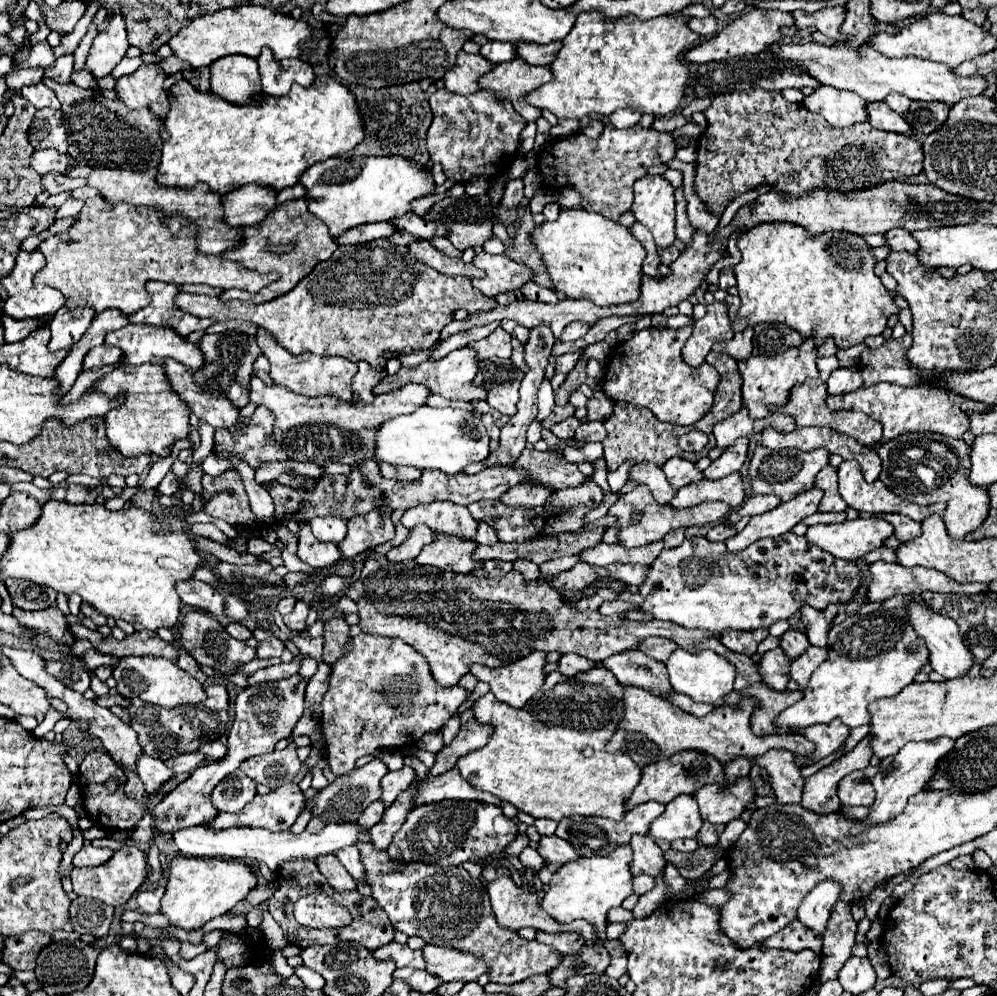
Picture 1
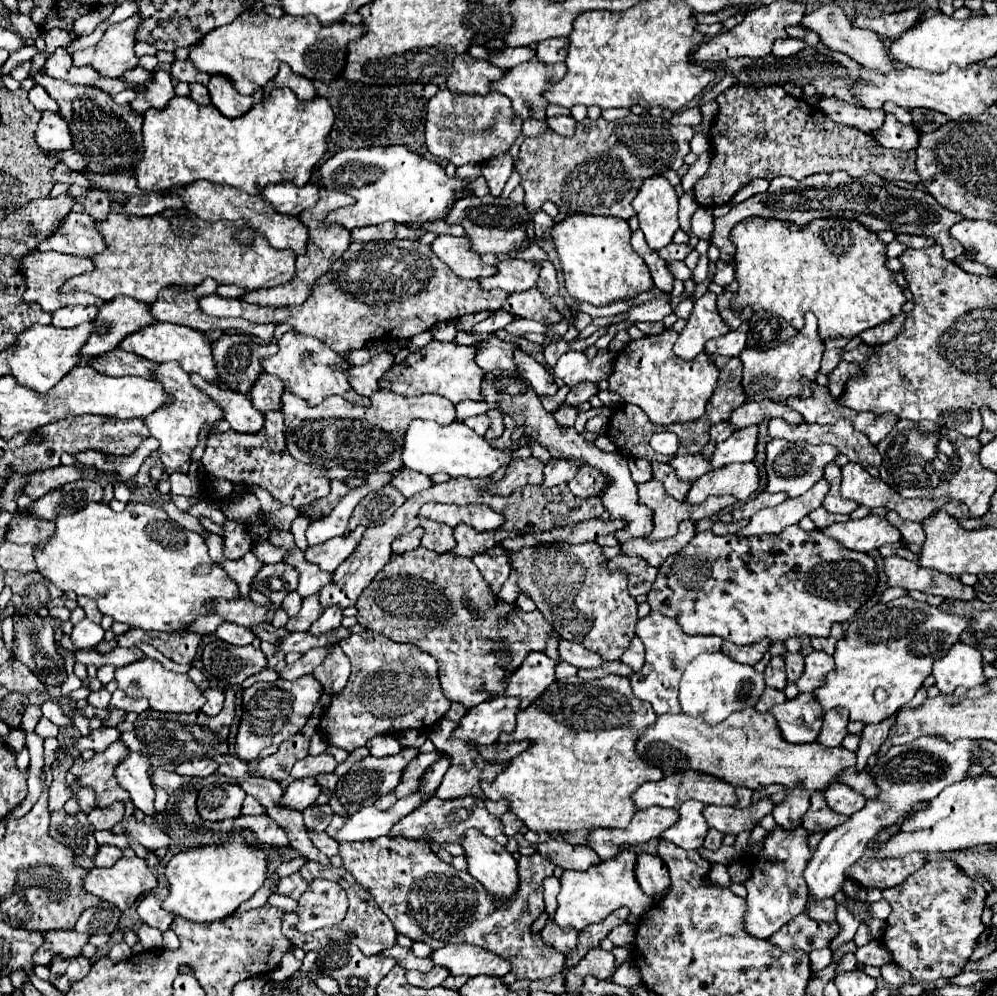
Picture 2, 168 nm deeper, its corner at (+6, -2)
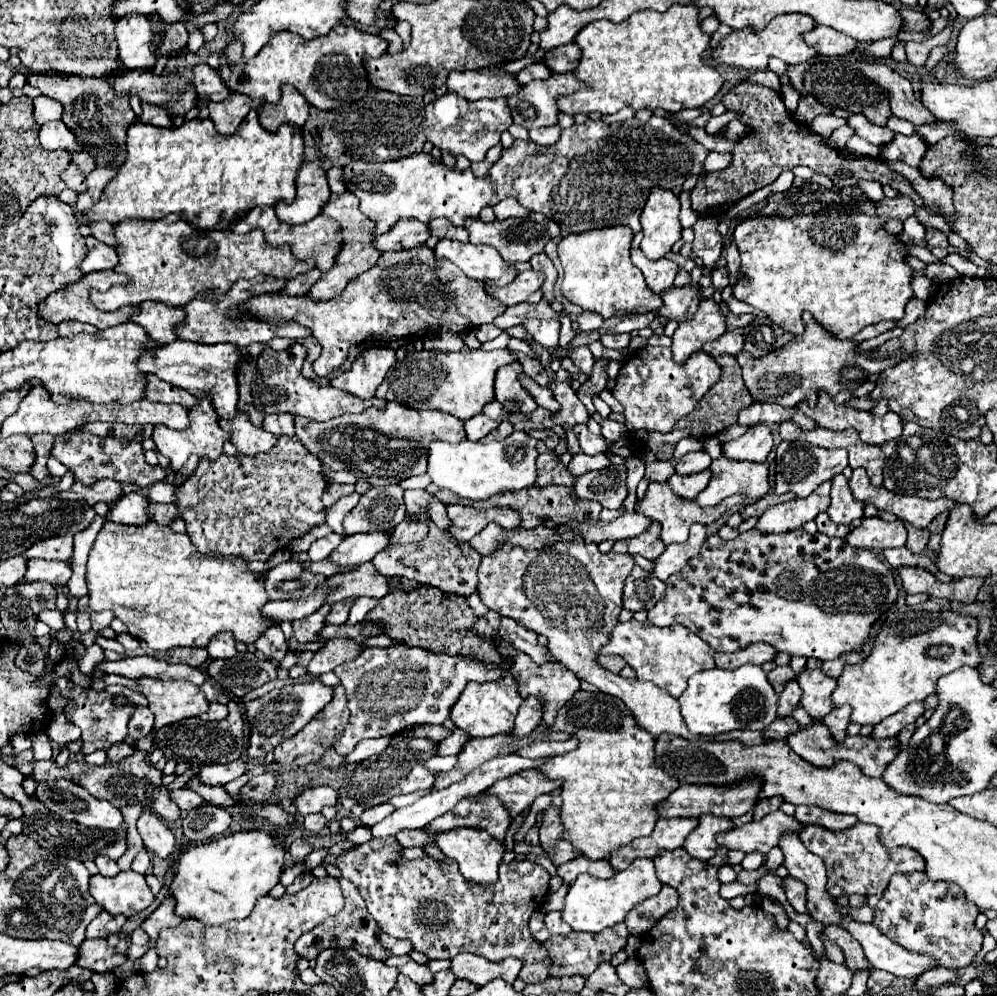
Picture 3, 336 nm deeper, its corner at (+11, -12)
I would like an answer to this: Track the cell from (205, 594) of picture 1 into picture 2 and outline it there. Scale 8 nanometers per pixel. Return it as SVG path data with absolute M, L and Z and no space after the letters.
M237 598L233 602L221 602L221 606L217 606L217 614L223 616L225 620L229 620L229 622L237 622L241 626L251 628L251 626L267 622L267 612L273 606L275 604L261 606L261 604L255 604L253 600Z

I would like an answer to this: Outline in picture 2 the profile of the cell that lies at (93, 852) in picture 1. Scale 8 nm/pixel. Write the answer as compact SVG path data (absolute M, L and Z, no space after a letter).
M101 846L97 856L93 858L93 862L95 862L95 866L113 866L121 856L123 856L123 852L117 846Z

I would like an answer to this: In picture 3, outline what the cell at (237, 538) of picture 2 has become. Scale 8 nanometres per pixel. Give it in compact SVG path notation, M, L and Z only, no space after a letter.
M280 436L276 446L260 456L222 454L216 460L200 458L192 478L178 488L176 506L182 512L190 540L200 552L264 562L292 538L300 538L326 522L322 506L326 486L322 462L296 436Z

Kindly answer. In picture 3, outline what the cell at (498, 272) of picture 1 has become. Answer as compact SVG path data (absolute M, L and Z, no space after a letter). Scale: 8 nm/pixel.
M528 270L528 272L518 274L518 276L516 276L508 286L504 286L504 288L486 286L486 292L488 292L488 296L500 300L502 304L514 306L514 304L526 302L528 296L530 296L532 292L536 292L542 284L544 284L544 274L542 274L542 272L536 272L536 270Z

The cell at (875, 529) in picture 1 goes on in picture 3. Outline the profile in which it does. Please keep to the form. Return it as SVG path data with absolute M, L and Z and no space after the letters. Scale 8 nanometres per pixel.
M878 516L864 518L858 528L854 528L844 542L852 548L862 550L886 550L886 548L898 548L906 544L906 528L902 520L886 522Z

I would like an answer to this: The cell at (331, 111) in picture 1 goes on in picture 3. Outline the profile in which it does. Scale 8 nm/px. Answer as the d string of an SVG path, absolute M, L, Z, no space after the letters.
M250 110L242 124L236 128L232 136L222 136L216 132L210 118L206 120L190 120L176 128L160 128L152 124L134 122L128 128L128 158L126 164L120 168L120 174L108 182L102 192L98 204L82 214L88 220L100 222L106 220L110 224L118 224L126 218L140 218L140 220L160 220L172 212L180 214L188 224L200 230L212 230L218 224L236 220L244 216L254 206L274 206L276 202L292 202L296 194L296 176L298 168L302 166L304 154L304 136L302 130L294 124L282 124L276 132L264 130L258 122L256 110Z

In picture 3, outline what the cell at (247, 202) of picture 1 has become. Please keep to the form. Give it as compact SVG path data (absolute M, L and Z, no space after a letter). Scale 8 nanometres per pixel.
M304 162L298 170L294 202L292 204L280 202L274 206L274 210L276 210L276 216L290 226L306 224L308 220L312 220L320 214L320 208L322 208L324 200L328 200L328 198L330 198L330 190L328 190L328 182L326 182L322 164Z

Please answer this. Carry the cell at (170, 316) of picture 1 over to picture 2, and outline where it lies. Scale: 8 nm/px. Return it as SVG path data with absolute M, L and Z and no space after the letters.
M205 280L199 286L195 286L193 290L165 290L161 294L161 298L151 306L151 312L157 320L161 322L169 322L169 324L181 324L181 326L189 326L201 332L207 330L235 330L235 328L243 328L247 332L253 332L257 336L263 338L263 328L249 324L247 320L231 320L231 318L213 318L207 316L201 308L199 308L199 298L205 294L215 294L217 292L217 282L213 280Z

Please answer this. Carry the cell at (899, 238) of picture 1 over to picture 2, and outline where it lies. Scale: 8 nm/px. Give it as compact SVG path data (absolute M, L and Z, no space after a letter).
M901 234L901 236L897 236L897 240L907 244L909 248L925 248L925 246L931 246L935 242L929 236L911 236L911 234Z

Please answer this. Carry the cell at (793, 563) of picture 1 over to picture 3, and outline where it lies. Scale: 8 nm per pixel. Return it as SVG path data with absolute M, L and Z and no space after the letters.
M802 528L792 530L792 532L784 532L784 534L760 534L758 530L748 530L744 534L740 534L734 540L722 540L720 536L712 534L704 540L702 550L698 552L698 556L694 556L676 576L670 576L666 580L666 592L664 592L664 600L660 600L660 604L656 604L654 608L648 610L648 620L656 626L670 626L670 624L686 624L692 632L696 632L702 640L706 640L716 652L736 652L740 648L746 648L748 644L756 644L756 642L766 642L772 644L778 652L786 652L790 656L804 656L804 658L818 658L818 660L834 660L836 656L850 652L850 650L860 650L860 646L864 644L870 626L878 620L878 616L882 612L886 612L890 608L890 604L894 604L898 594L896 582L894 582L894 572L870 550L856 550L850 548L848 544L844 544L842 538L828 538L820 532L816 532L814 536L804 532Z

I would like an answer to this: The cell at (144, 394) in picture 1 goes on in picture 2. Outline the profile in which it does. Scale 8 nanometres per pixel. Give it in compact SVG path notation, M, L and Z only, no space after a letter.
M175 362L159 364L157 370L155 370L153 380L163 382L165 390L169 390L169 394L173 394L175 400L173 400L173 406L163 406L163 410L155 410L153 414L149 414L145 418L145 426L149 428L151 436L161 442L159 456L161 456L163 466L171 468L171 470L177 470L179 466L183 466L183 464L187 464L191 460L191 452L199 444L199 434L205 430L203 426L209 424L211 430L213 430L215 422L223 420L223 410L219 408L217 402L213 402L207 394L203 394L191 382L189 374L181 366L177 366Z

